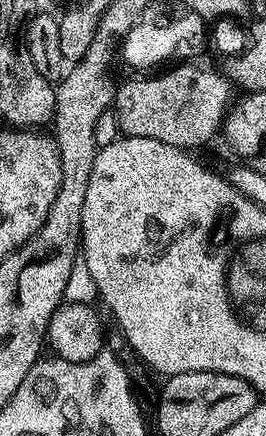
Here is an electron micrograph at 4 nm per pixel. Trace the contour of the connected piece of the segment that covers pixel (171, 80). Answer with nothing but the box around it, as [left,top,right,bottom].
[114,66,230,151]

